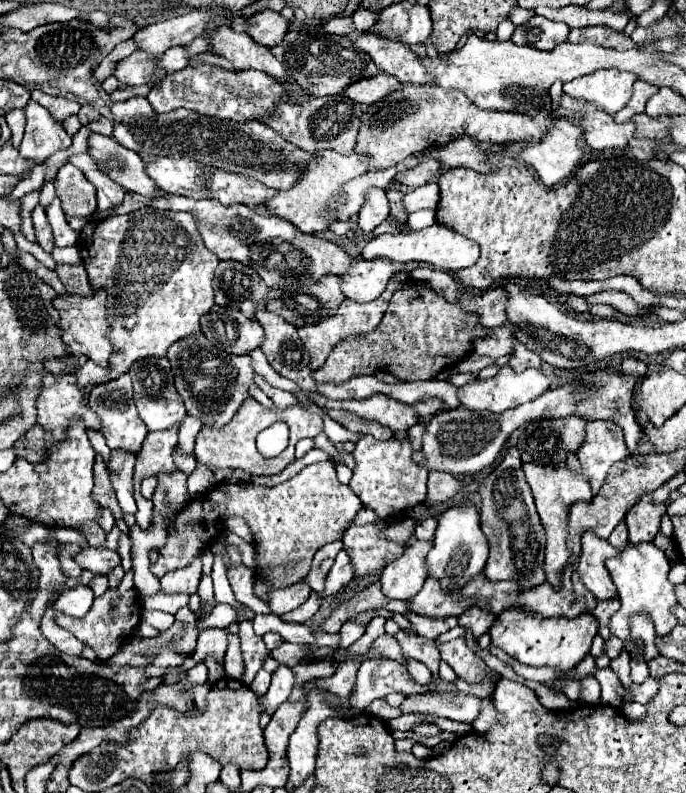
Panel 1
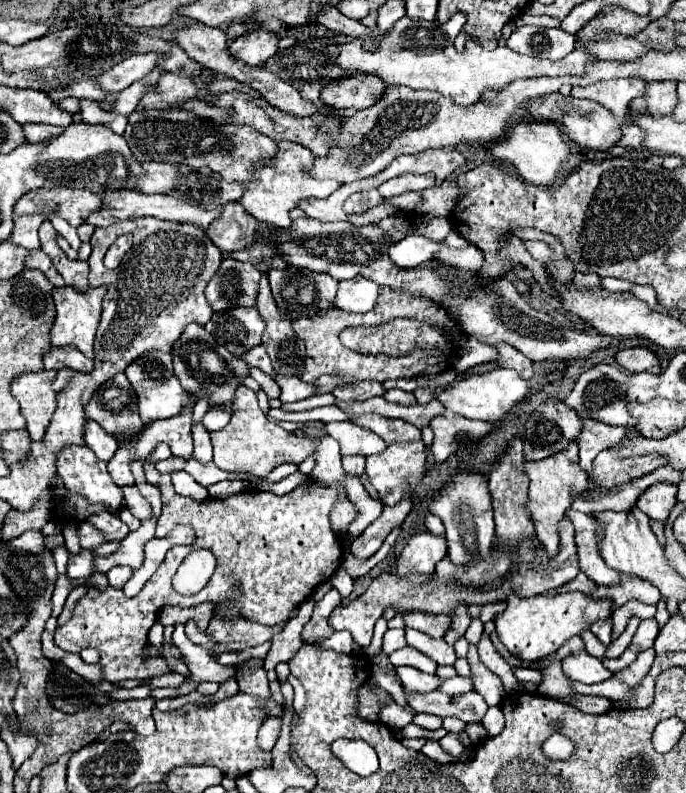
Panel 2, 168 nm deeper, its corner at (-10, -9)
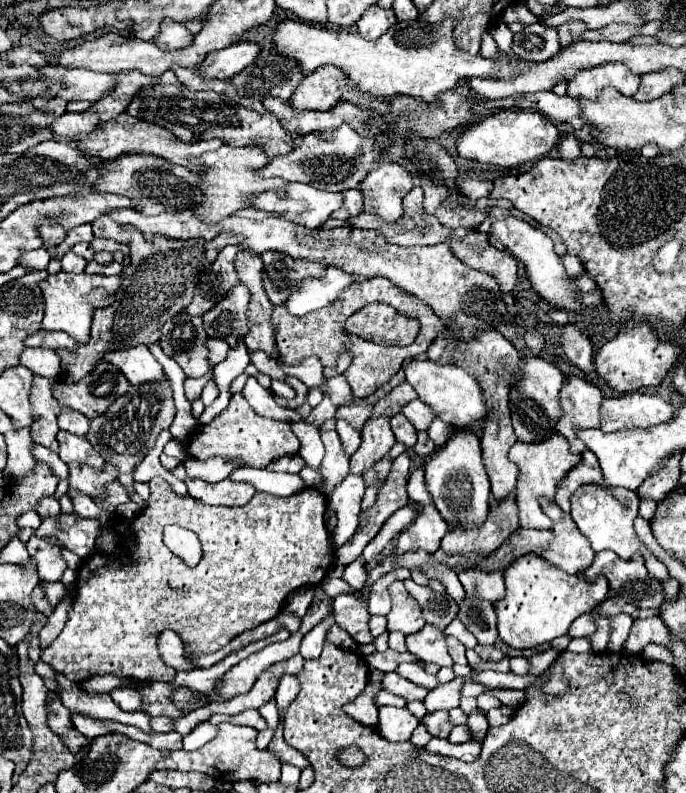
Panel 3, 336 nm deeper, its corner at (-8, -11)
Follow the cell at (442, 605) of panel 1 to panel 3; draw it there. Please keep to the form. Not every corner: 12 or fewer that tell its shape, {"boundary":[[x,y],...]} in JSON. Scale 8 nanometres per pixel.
{"boundary":[[515,499],[491,505],[479,529],[451,529],[447,555],[493,555],[519,529]]}

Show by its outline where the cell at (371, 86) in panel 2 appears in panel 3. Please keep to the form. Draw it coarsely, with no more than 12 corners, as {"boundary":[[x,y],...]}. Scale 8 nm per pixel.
{"boundary":[[325,65],[301,81],[297,109],[327,111],[351,87],[339,67]]}

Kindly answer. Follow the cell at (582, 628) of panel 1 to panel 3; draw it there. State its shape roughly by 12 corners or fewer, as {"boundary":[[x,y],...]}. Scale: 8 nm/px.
{"boundary":[[537,555],[515,559],[495,605],[499,639],[533,649],[609,593]]}

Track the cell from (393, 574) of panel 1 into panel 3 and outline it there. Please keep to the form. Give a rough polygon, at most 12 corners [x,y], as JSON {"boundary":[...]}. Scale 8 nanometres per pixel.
{"boundary":[[435,507],[399,535],[397,555],[435,553],[449,527]]}

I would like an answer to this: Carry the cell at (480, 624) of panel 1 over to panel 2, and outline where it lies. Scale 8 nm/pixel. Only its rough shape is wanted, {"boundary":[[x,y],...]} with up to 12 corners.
{"boundary":[[505,603],[467,607],[469,615],[483,623],[493,621]]}

